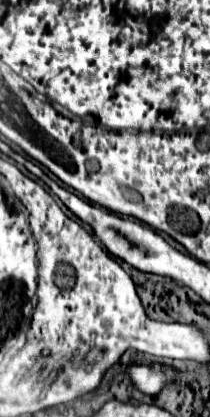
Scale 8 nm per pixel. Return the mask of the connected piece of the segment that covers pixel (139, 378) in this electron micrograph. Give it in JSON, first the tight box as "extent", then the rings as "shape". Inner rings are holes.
{"extent":[128,365,176,395],"shape":[[[134,365],[128,369],[128,375],[132,379],[132,383],[146,395],[156,395],[162,391],[162,387],[166,383],[172,381],[172,377],[176,375],[172,369],[164,369],[160,365]]]}

